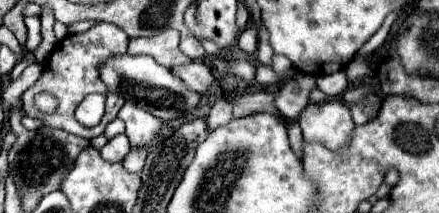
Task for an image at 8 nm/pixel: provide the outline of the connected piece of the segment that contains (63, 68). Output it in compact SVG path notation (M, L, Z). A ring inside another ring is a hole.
M96 23L92 29L88 29L88 31L80 33L80 35L68 35L64 41L60 41L54 47L54 51L50 53L50 57L48 57L48 61L44 65L44 71L40 75L40 79L22 95L22 109L24 109L24 113L30 115L30 117L36 117L36 119L42 119L44 125L48 125L48 127L58 127L58 129L70 131L72 135L80 135L84 139L94 139L100 133L104 133L104 127L116 117L116 113L124 105L124 99L122 97L116 97L116 95L110 95L106 91L106 85L98 77L98 65L112 55L110 43L116 43L116 55L126 53L126 49L128 49L128 37L126 37L126 33L122 33L122 29L118 29L118 27L110 25L110 23ZM40 91L56 91L56 97L58 97L56 115L46 115L40 109L36 109L34 97ZM90 93L104 93L106 95L106 113L104 113L100 125L88 129L88 127L80 125L74 119L74 111L76 111L78 103L86 95L90 95Z

